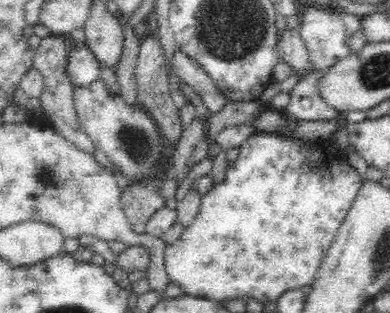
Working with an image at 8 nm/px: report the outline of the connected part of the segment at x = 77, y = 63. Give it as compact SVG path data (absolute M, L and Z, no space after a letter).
M85 44L80 48L74 46L68 52L66 70L74 86L85 87L99 79L101 66L95 54Z

